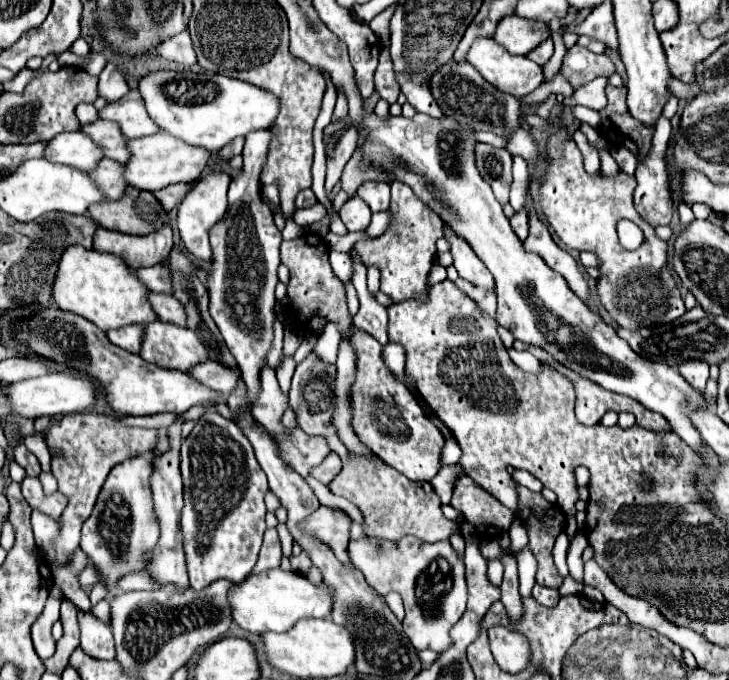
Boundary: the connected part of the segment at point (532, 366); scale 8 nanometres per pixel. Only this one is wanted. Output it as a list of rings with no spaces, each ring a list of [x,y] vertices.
[[[514,347],[508,349],[508,353],[510,353],[510,359],[512,359],[518,367],[522,367],[524,371],[536,373],[536,371],[540,369],[540,361],[538,361],[532,353],[528,353],[528,351],[516,351]]]

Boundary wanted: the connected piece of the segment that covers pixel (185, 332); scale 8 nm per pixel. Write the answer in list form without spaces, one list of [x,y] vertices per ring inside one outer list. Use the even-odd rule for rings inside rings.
[[[156,321],[146,325],[140,355],[158,367],[186,373],[196,367],[196,363],[208,359],[208,349],[194,331]]]

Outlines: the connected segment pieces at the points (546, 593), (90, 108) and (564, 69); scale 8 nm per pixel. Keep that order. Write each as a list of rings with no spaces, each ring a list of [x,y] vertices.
[[[534,585],[532,597],[544,607],[554,607],[560,599],[560,593],[558,593],[558,589],[548,589],[548,587],[542,587],[542,585]]]
[[[80,103],[76,107],[76,115],[80,119],[80,123],[94,123],[98,119],[98,109],[94,105],[86,105],[86,103]]]
[[[574,45],[566,51],[560,73],[570,81],[574,89],[578,89],[600,75],[610,77],[614,73],[614,63],[608,55],[596,55],[580,45]]]

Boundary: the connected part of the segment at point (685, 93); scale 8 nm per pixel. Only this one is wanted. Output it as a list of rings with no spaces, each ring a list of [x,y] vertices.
[[[672,77],[669,81],[670,95],[673,95],[680,99],[691,100],[700,93],[699,84],[685,84],[682,81]]]

